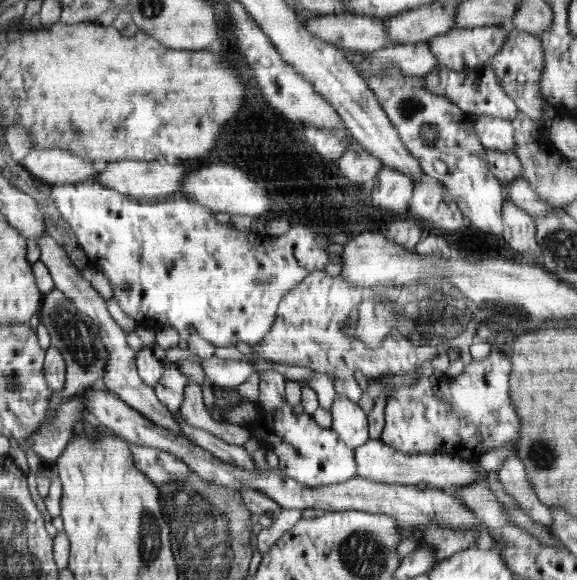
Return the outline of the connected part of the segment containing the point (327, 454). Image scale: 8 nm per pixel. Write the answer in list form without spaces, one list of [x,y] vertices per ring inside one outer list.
[[[259,405],[257,414],[249,423],[244,424],[251,437],[260,440],[264,447],[269,447],[279,458],[282,472],[310,488],[330,486],[346,482],[356,476],[356,451],[342,440],[333,429],[320,429],[313,416],[305,411],[303,415],[292,413],[290,405],[276,411],[266,411]]]

